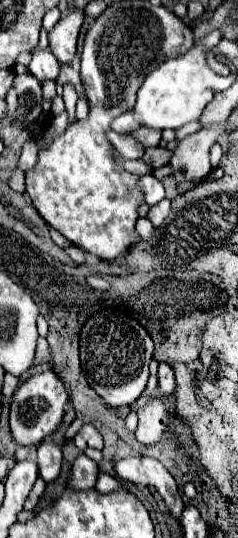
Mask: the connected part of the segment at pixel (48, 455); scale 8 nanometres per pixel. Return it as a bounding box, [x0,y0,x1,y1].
[37,442,61,484]

